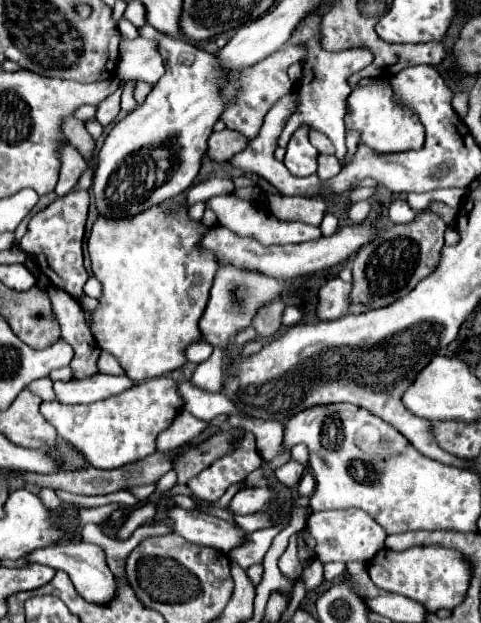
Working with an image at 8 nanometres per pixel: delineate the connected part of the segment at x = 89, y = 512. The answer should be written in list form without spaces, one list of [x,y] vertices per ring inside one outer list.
[[[112,503],[112,505],[104,505],[104,507],[96,507],[96,509],[80,509],[80,521],[82,523],[100,523],[104,519],[108,519],[108,515],[116,509],[120,509],[120,503]]]

